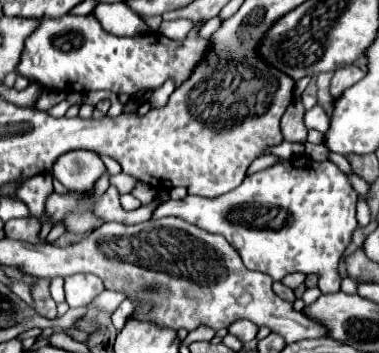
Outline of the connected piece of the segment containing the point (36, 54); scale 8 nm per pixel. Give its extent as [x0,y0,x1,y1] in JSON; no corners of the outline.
[17,16,211,96]

